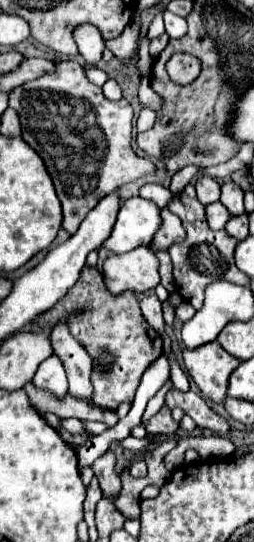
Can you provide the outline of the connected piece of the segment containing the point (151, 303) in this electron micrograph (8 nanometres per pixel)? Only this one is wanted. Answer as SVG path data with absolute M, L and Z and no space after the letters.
M142 296L140 298L140 308L142 308L142 316L154 326L156 332L164 332L164 318L162 318L162 304L158 300L158 296Z

